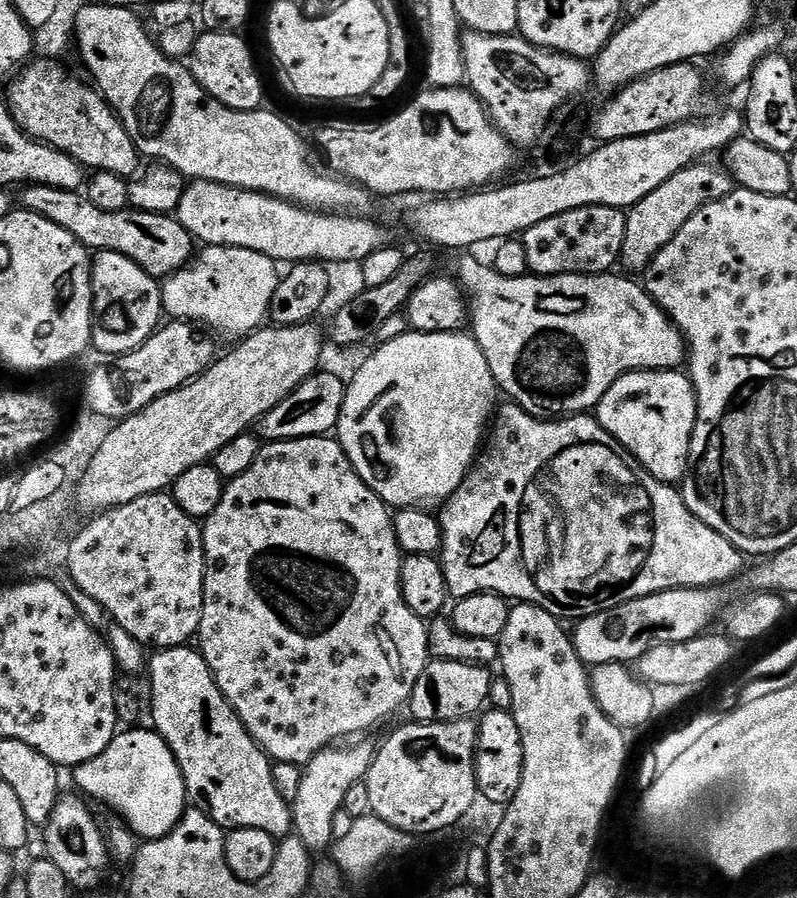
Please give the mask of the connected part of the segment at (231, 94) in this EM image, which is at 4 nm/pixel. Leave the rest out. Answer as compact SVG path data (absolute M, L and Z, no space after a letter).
M202 31L193 43L190 71L194 79L218 102L239 112L254 112L263 105L260 103L264 100L264 84L260 81L256 60L242 37L234 32Z

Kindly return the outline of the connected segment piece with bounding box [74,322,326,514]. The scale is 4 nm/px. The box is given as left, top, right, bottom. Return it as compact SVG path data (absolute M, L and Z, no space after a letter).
M309 322L285 328L261 327L243 337L233 352L228 352L225 356L223 353L201 376L170 394L162 394L162 398L150 402L150 406L138 410L138 414L119 421L110 430L106 442L98 446L94 458L90 458L86 474L76 485L75 507L80 507L84 512L92 512L88 514L106 512L120 504L134 502L134 498L171 489L174 481L182 478L190 466L209 463L212 456L218 454L222 446L226 446L226 442L259 425L261 418L274 410L282 398L302 386L306 378L316 375L321 367L320 355L324 352L324 340L326 344L325 333L324 336L320 333L318 325L319 323Z

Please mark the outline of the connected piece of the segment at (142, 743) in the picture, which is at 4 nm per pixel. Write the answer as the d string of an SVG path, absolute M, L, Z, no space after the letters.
M132 726L124 732L117 731L116 737L90 762L74 769L76 784L85 797L93 796L108 808L113 808L128 823L128 828L108 828L106 839L113 857L131 861L135 857L138 840L157 840L184 817L190 801L182 778L182 770L170 750L170 746L151 727Z

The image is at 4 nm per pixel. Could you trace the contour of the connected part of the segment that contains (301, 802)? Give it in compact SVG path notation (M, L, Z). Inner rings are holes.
M356 744L353 748L333 746L323 748L308 764L303 765L300 785L296 788L296 800L291 801L292 827L304 845L310 850L324 848L333 843L331 827L334 816L344 807L344 799L350 788L367 777L374 755L373 745Z

